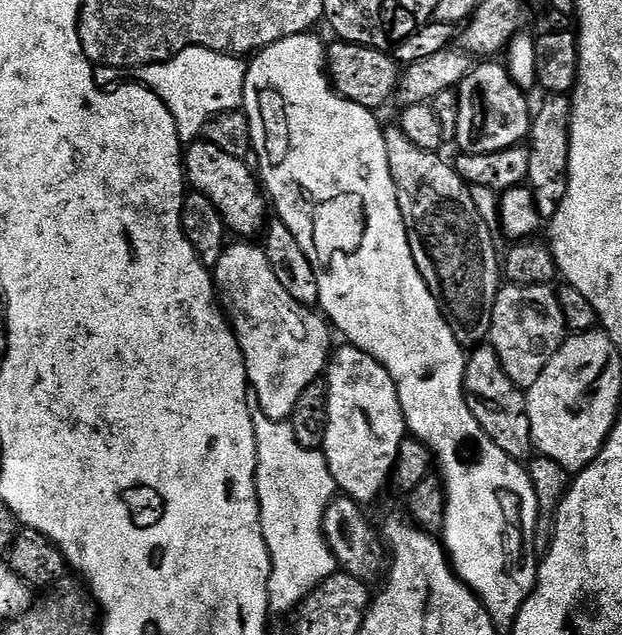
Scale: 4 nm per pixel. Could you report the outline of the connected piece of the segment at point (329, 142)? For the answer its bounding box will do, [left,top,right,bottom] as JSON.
[239,32,539,616]

